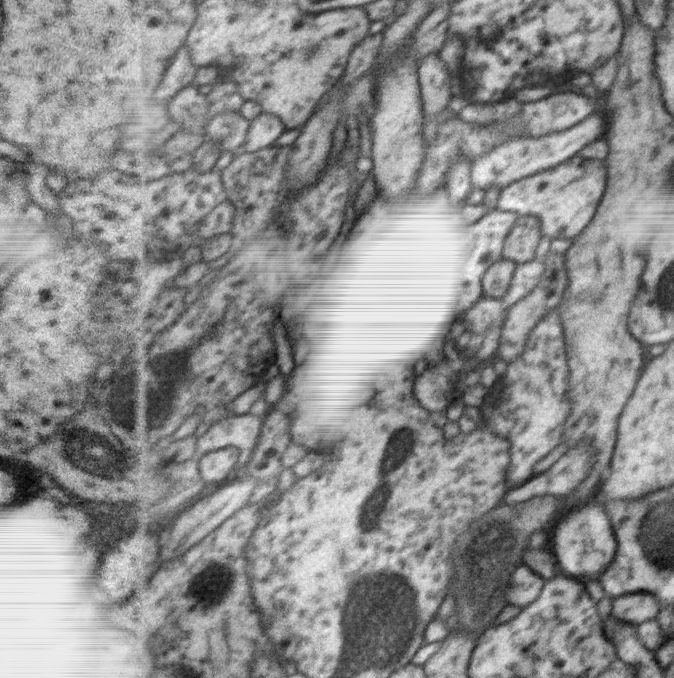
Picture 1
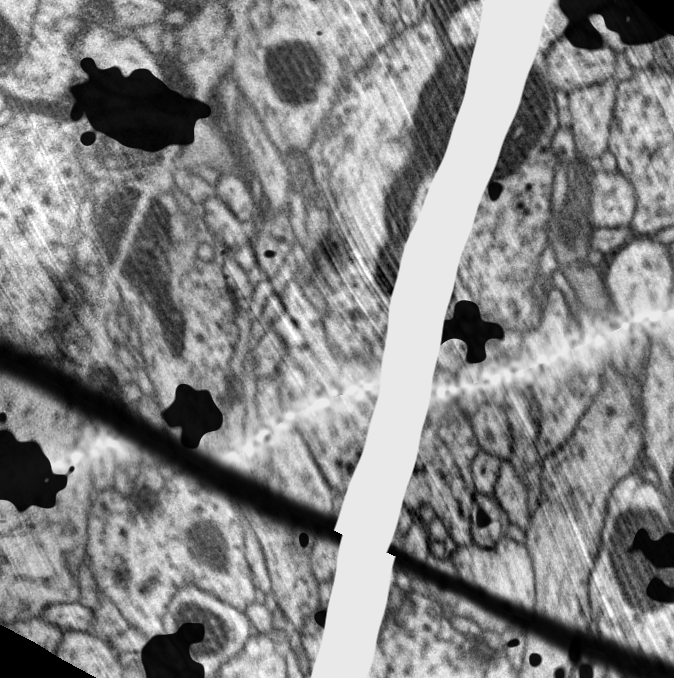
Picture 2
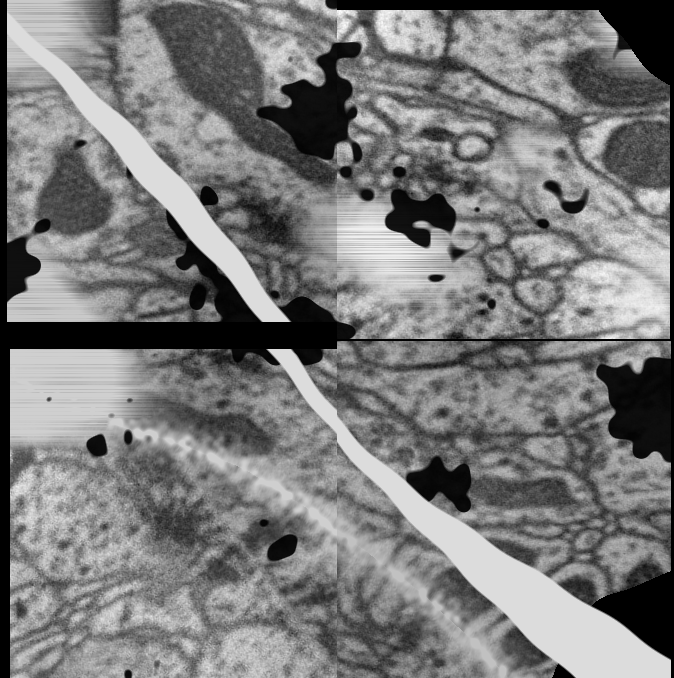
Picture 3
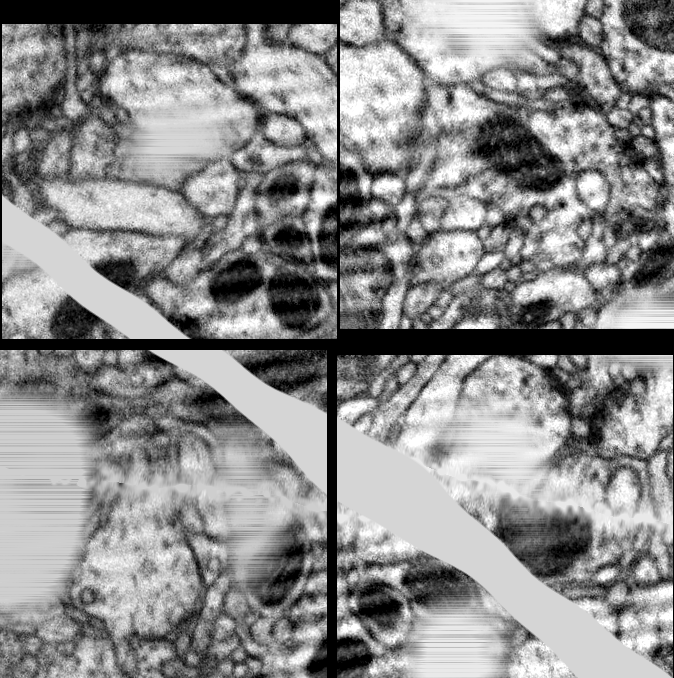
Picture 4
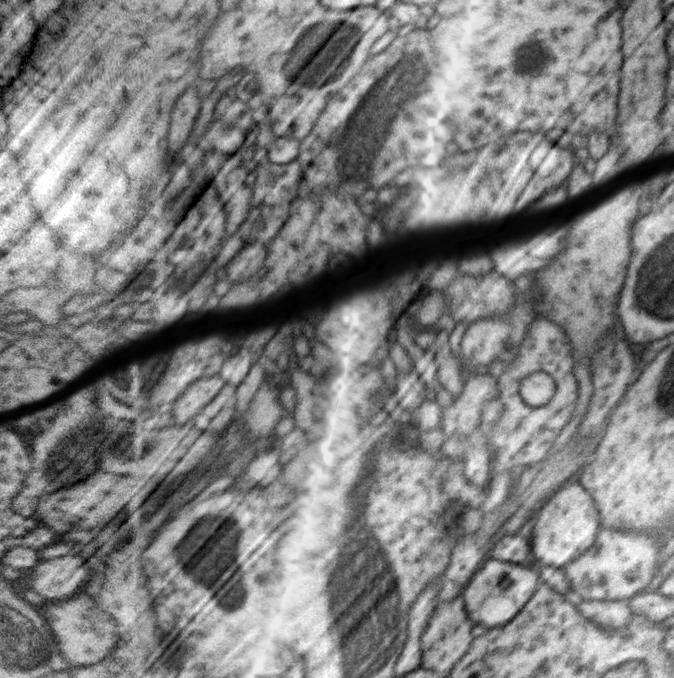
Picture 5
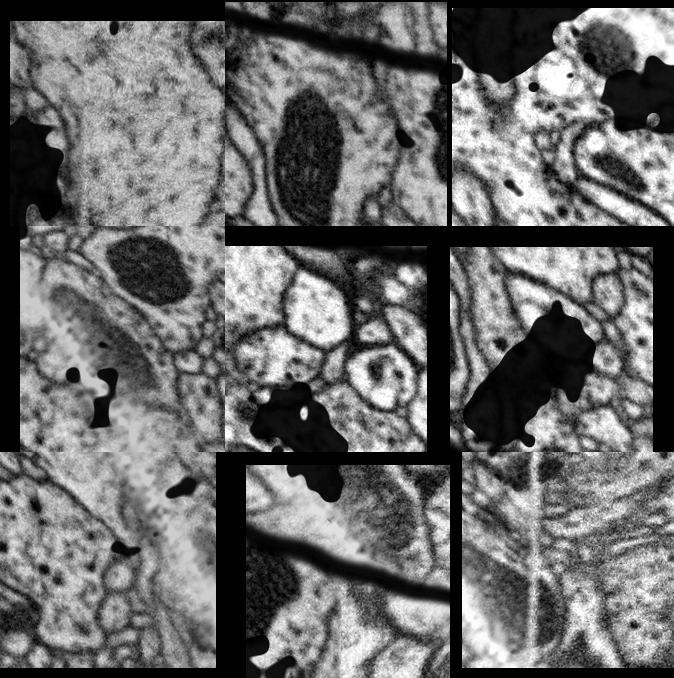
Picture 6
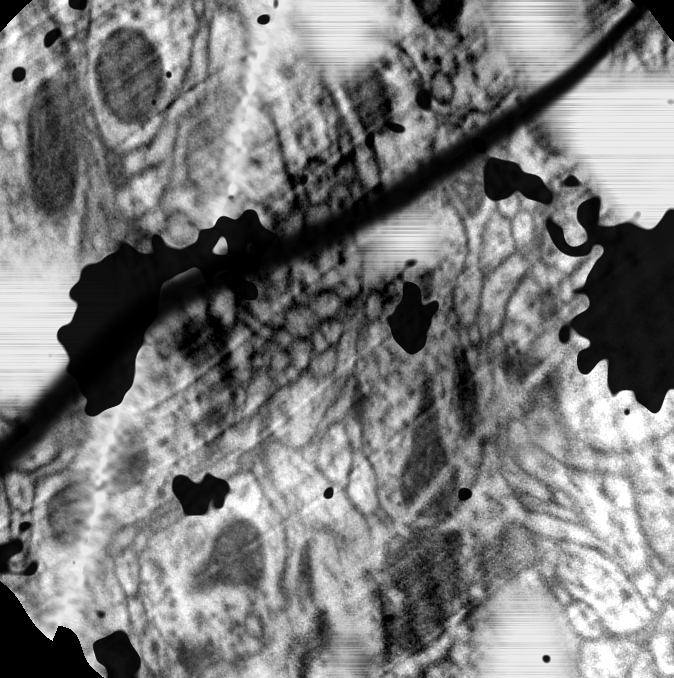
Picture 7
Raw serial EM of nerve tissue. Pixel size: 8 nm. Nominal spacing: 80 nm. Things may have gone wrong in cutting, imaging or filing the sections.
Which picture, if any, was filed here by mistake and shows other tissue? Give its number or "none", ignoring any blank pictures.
4

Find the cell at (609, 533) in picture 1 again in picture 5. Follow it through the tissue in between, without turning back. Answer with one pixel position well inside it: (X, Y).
(564, 526)

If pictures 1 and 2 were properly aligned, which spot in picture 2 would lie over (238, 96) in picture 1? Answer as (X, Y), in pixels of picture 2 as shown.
(160, 476)

